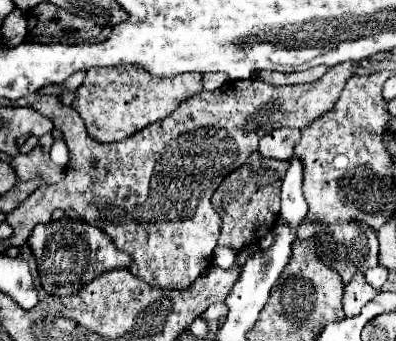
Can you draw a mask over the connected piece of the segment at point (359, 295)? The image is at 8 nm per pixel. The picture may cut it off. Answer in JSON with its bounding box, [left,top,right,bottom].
[343,273,379,317]

